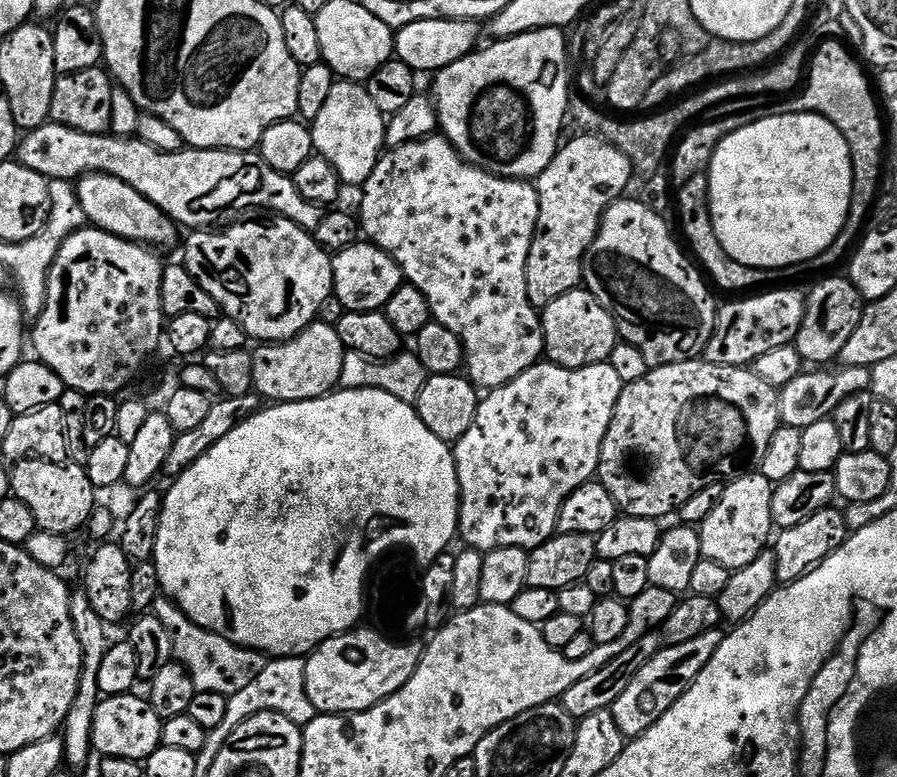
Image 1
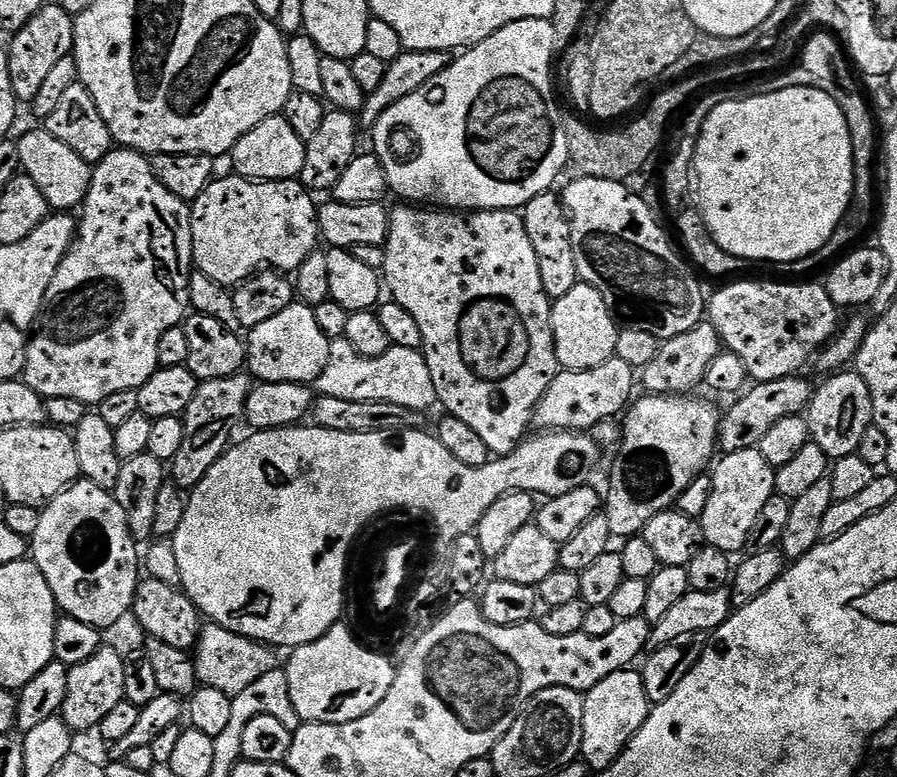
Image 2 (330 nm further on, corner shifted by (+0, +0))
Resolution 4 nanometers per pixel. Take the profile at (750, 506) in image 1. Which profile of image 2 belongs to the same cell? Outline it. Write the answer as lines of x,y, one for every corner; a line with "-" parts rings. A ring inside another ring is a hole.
754,447
721,455
715,461
710,475
714,491
710,494
706,510
698,518
705,541
711,547
729,554
743,553
748,547
750,530
762,506
766,506
766,502
770,502
775,493
776,469
770,466
770,462
766,462
766,458
762,458
759,447

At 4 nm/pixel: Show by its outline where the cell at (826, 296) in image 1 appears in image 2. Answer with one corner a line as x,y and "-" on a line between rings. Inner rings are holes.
740,278
740,279
737,279
735,282
725,283
725,284
728,284
725,286
725,288
720,288
717,290
716,293
713,294
713,296
711,293
711,295
709,295
707,297
707,300
706,300
706,320
707,320
707,323
712,324
714,326
714,328
716,330
718,330
718,332
720,334
720,341
723,344
723,347
725,349
727,349
727,351
729,351
729,352
733,352
734,354
738,354
738,358
742,358
742,362
745,363
745,365
746,365
746,370
748,371
749,377
751,377
751,379
753,381
756,381
756,382
774,382
774,378
786,378
787,376
797,375
797,373
799,373
801,371
800,367
802,367
803,364
806,363
807,360
811,358
811,356
813,359
813,357
815,357
817,355
817,353
819,353
820,349
823,348
824,345
827,344
828,341
832,339
833,336
836,335
836,333
837,333
837,331
838,331
838,329
842,323
841,309
837,308
835,302
830,298
830,294
828,293
828,289
827,289
827,287
825,287
825,285
823,283
812,284
812,283
816,283
816,282
788,282
788,283
792,283
792,284
780,284
780,283
784,283
784,282
777,282
775,279
772,279
772,278
767,278
768,280
744,280
744,279
748,279
748,278

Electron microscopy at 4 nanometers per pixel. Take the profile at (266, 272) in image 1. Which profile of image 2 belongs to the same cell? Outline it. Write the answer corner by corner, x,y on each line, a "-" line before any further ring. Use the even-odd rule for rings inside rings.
229,174
225,180
213,179
202,190
196,200
191,201
192,209
192,258
195,267
214,282
235,286
256,275
265,266
285,274
295,273
306,262
309,254
317,251
321,239
318,204
299,179
294,180
247,180
245,176

